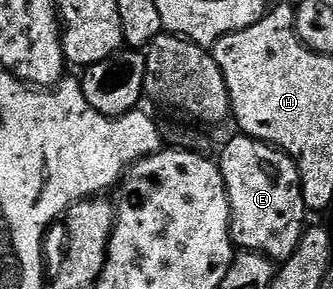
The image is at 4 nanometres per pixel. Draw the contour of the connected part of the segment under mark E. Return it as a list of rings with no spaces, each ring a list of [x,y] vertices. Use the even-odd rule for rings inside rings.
[[[239,133],[237,137],[228,139],[222,155],[217,155],[216,158],[218,167],[222,169],[230,200],[230,234],[234,238],[234,245],[244,250],[266,254],[275,260],[288,259],[294,255],[308,229],[308,211],[304,204],[302,177],[298,166],[277,146],[269,146],[268,143],[243,133]]]

